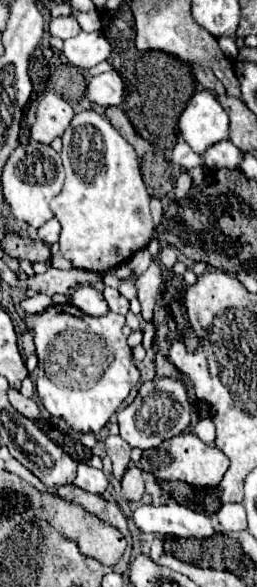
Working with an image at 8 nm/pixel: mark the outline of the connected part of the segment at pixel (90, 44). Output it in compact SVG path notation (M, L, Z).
M81 31L77 37L65 41L65 57L71 65L89 71L101 61L107 61L111 55L111 45L101 33Z

